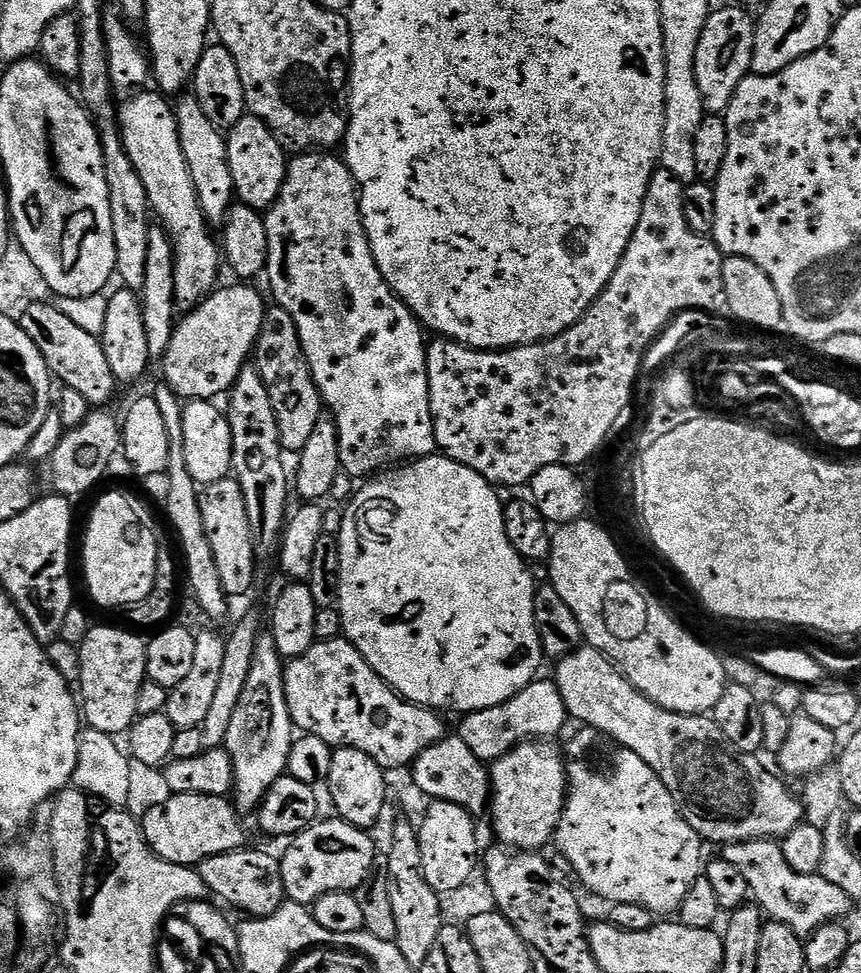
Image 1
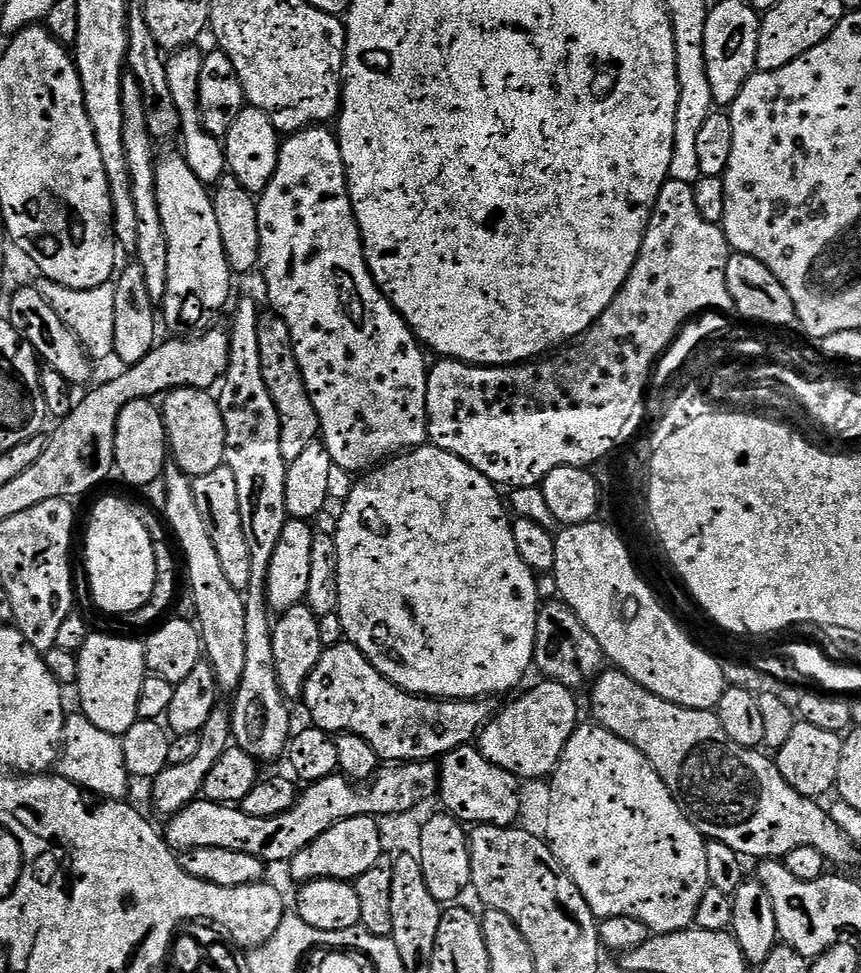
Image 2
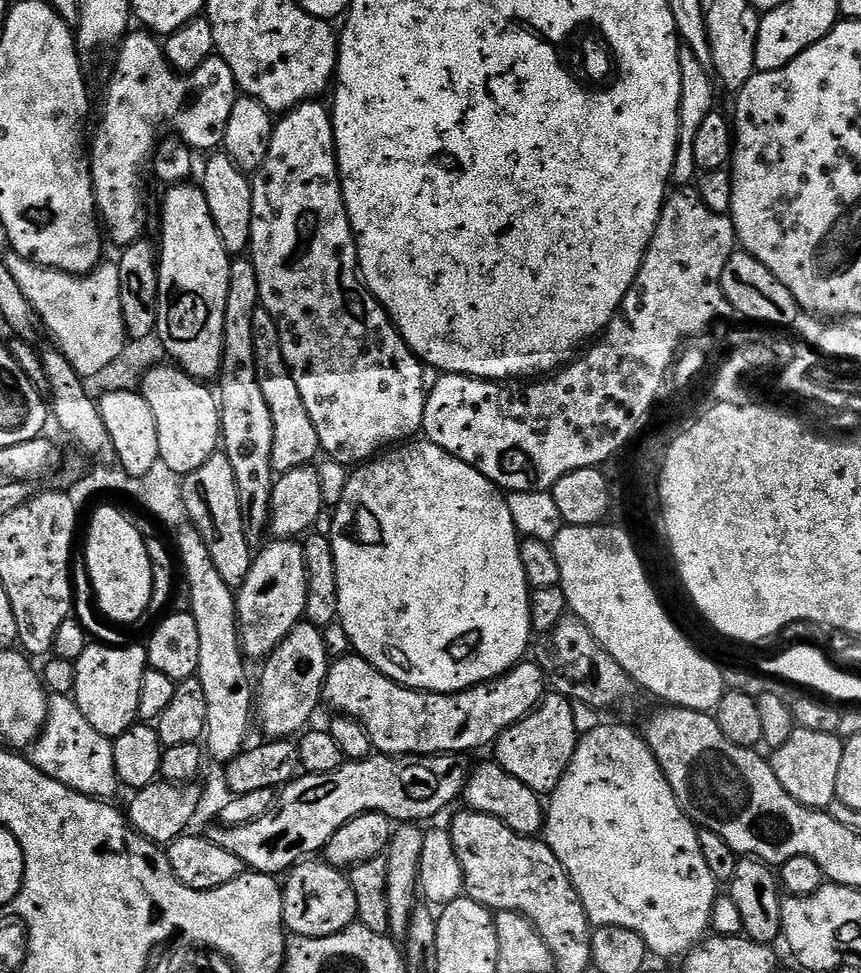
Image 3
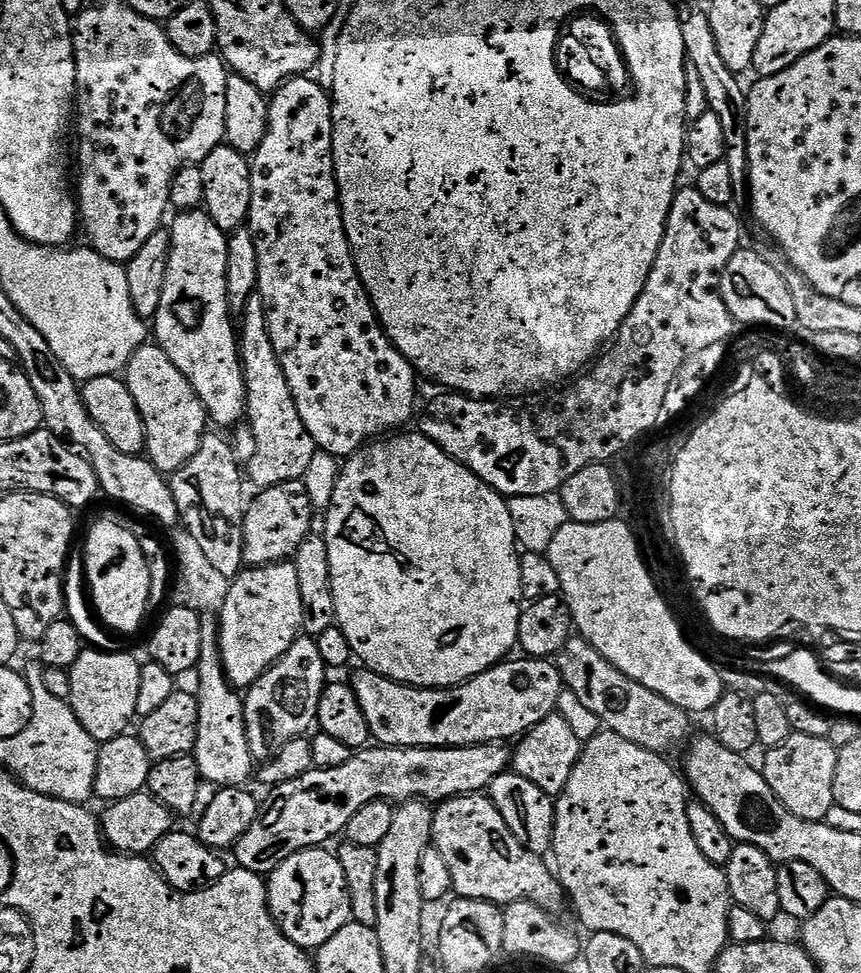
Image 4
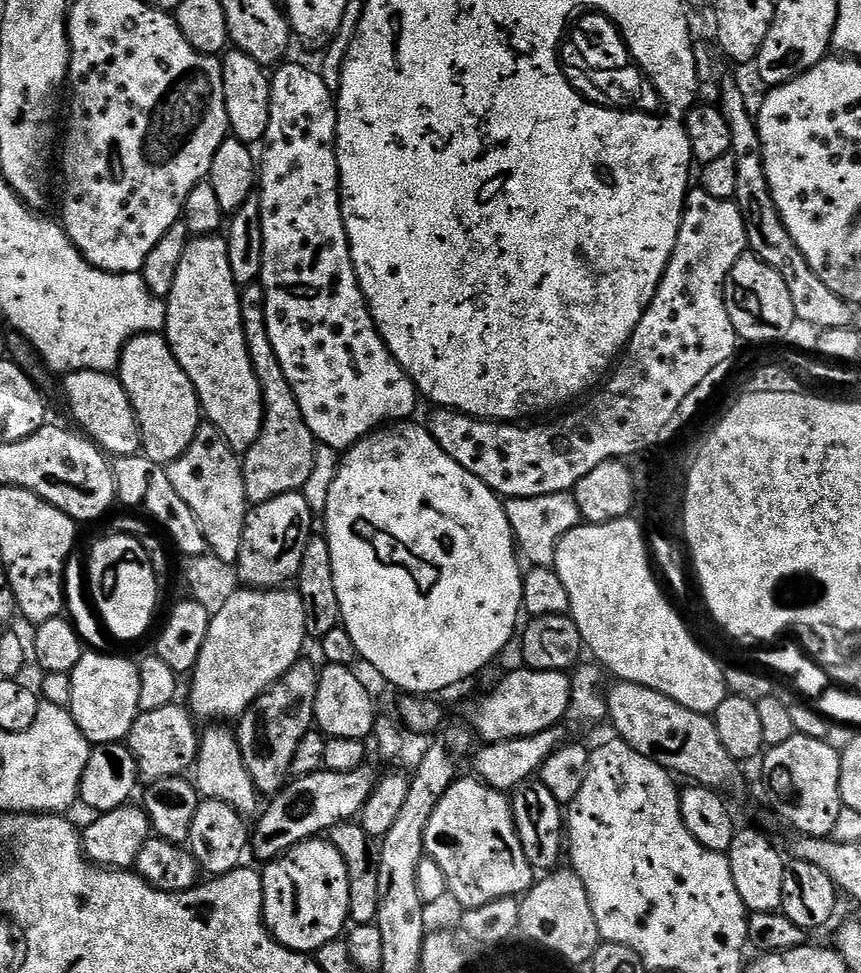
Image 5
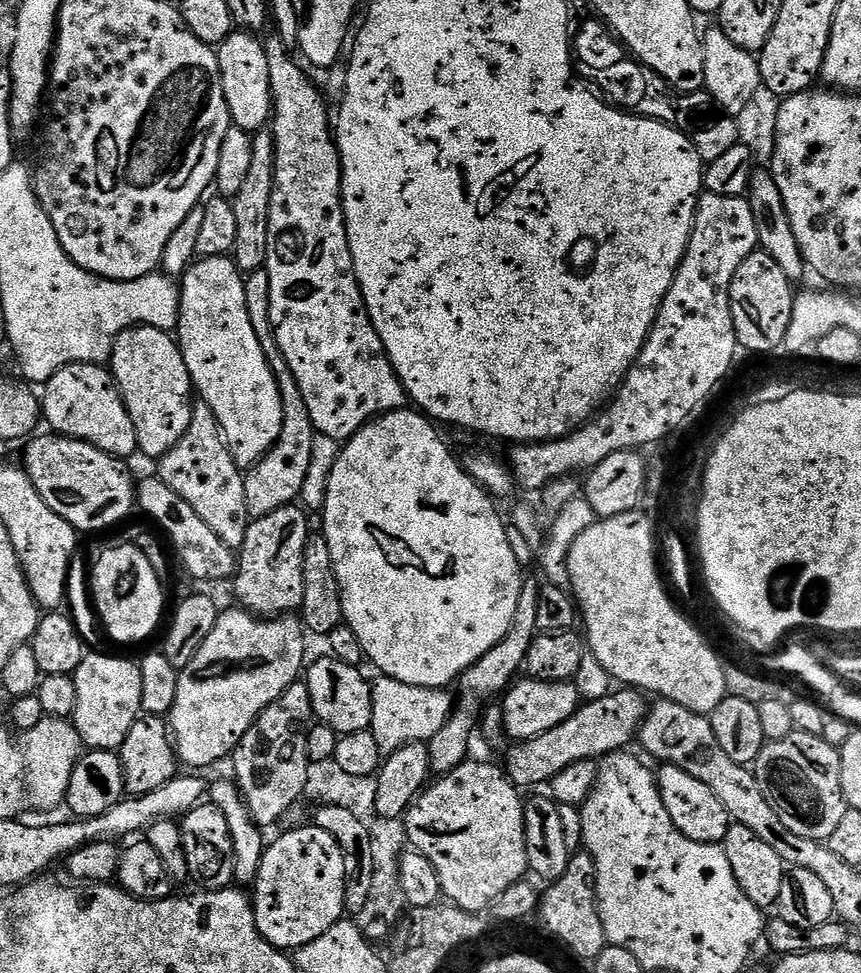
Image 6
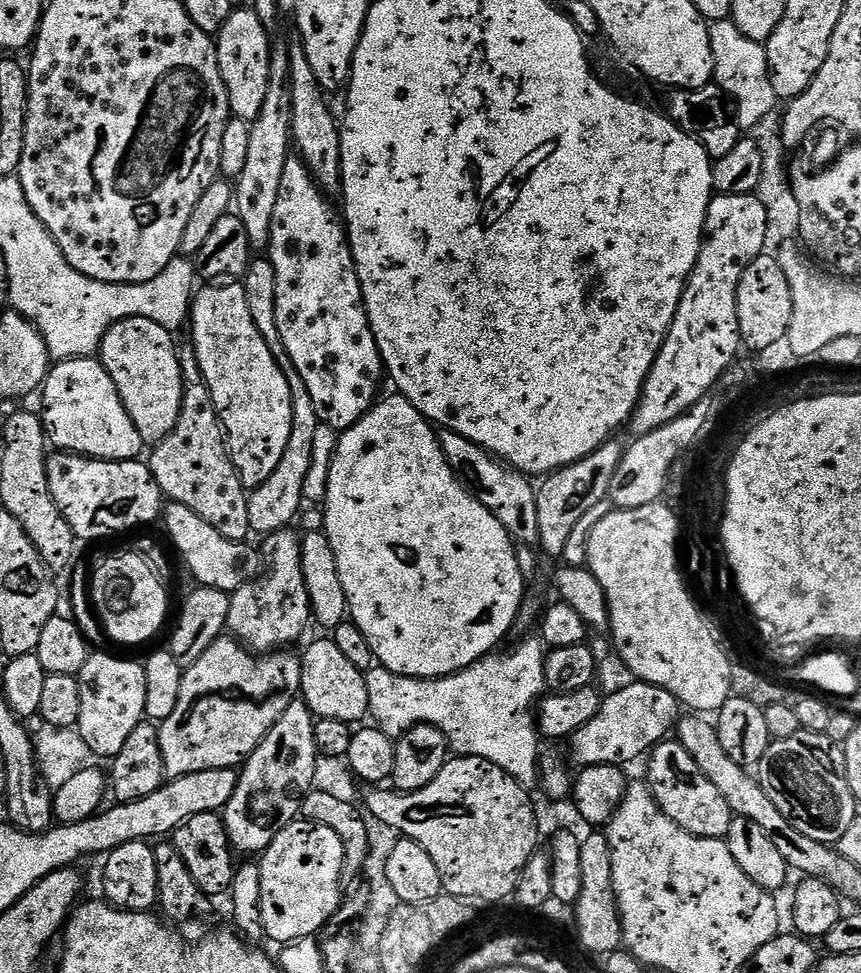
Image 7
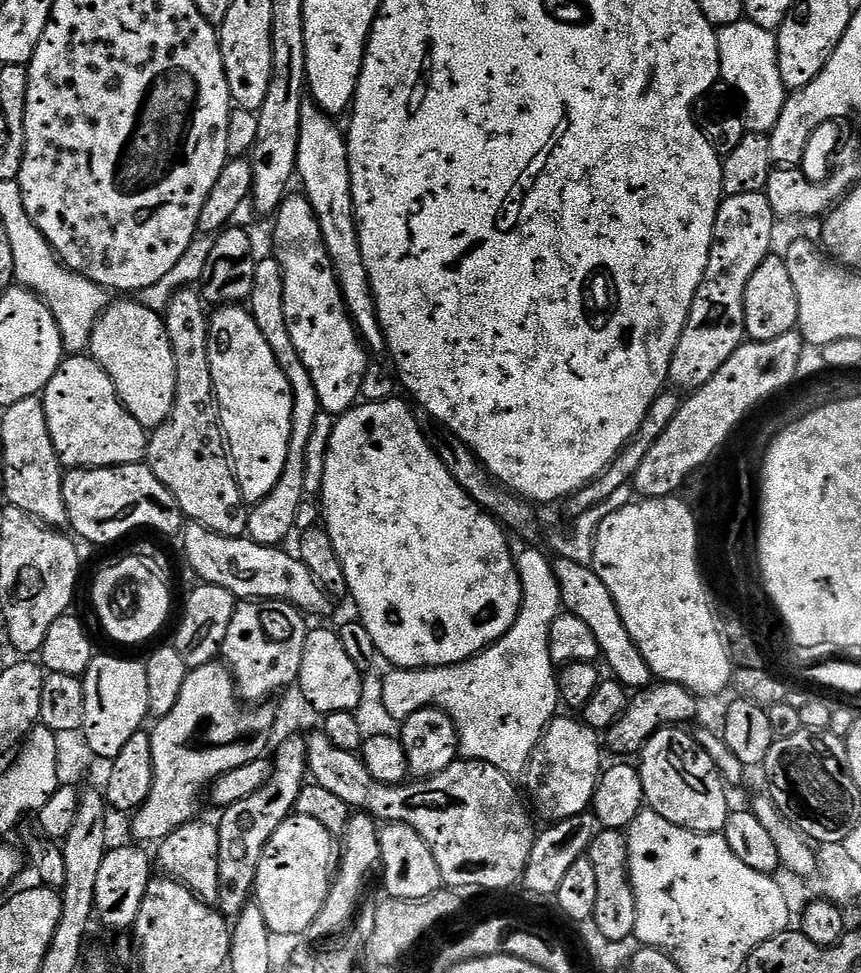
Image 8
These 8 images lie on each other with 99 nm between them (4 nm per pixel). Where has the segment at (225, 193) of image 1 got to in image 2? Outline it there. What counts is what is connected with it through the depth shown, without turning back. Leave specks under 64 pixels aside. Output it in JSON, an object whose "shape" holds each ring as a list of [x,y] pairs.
{"shape":[[[189,46],[175,49],[167,57],[165,63],[167,85],[170,86],[170,95],[174,98],[174,105],[178,110],[180,119],[179,155],[184,157],[186,166],[194,170],[194,174],[209,186],[215,186],[226,174],[228,159],[224,157],[224,146],[221,137],[211,136],[204,128],[202,114],[200,113],[200,79],[202,78],[202,66],[204,65],[205,53],[199,52],[199,47]]]}

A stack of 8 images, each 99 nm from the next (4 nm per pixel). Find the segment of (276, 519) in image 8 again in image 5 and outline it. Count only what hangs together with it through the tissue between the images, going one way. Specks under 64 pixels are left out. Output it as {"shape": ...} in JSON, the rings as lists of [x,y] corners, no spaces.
{"shape":[[[250,284],[241,291],[240,309],[248,353],[264,394],[264,425],[258,434],[258,442],[254,442],[250,450],[242,456],[246,498],[249,505],[255,506],[270,502],[270,498],[278,498],[278,494],[303,490],[306,478],[310,478],[310,470],[314,470],[318,441],[314,438],[310,426],[306,426],[302,410],[298,406],[298,398],[294,398],[294,390],[290,382],[286,382],[282,362],[278,362],[278,354],[274,354],[274,346],[270,346],[270,334],[266,330],[263,284]]]}

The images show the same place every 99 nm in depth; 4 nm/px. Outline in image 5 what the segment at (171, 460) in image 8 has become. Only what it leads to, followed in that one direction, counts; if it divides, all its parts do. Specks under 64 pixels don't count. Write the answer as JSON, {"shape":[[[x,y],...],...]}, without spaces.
{"shape":[[[204,422],[194,434],[194,442],[190,442],[190,446],[175,462],[167,465],[167,470],[170,483],[174,485],[174,490],[178,490],[182,502],[186,502],[190,510],[194,510],[194,518],[198,518],[198,526],[208,543],[208,552],[223,563],[235,565],[242,550],[242,534],[250,507],[246,498],[244,465],[241,457],[229,446],[226,438],[213,424]]]}

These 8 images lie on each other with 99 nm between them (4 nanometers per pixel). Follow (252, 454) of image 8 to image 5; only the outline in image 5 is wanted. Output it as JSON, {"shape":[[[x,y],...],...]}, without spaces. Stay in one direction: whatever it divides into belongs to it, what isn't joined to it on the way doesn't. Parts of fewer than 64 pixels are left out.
{"shape":[[[197,235],[195,238],[189,239],[186,246],[186,254],[182,254],[182,262],[178,262],[178,278],[174,278],[174,290],[170,290],[170,294],[166,298],[168,306],[168,320],[164,323],[164,332],[173,354],[178,358],[178,362],[182,366],[182,370],[186,370],[186,374],[190,378],[190,382],[194,386],[194,390],[200,399],[200,406],[203,415],[206,417],[207,423],[213,424],[219,432],[226,438],[226,442],[238,454],[246,453],[250,450],[250,446],[254,442],[258,442],[258,434],[264,425],[264,394],[260,389],[260,382],[256,377],[256,371],[252,365],[252,359],[248,353],[248,343],[246,342],[246,334],[244,333],[244,323],[242,322],[242,310],[240,309],[241,289],[238,287],[234,274],[230,270],[230,254],[228,253],[228,241],[223,235]]]}

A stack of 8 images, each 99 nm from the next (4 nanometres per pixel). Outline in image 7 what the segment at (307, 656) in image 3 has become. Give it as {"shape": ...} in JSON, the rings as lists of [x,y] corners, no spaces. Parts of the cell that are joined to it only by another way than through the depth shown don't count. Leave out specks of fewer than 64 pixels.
{"shape":[[[303,699],[293,700],[290,706],[274,722],[272,729],[262,738],[262,742],[253,750],[239,769],[240,781],[230,798],[230,802],[222,809],[222,819],[226,826],[228,842],[237,853],[256,852],[263,854],[274,842],[274,838],[288,824],[300,816],[300,803],[313,791],[315,782],[315,762],[318,751],[315,744],[315,723],[312,711]]]}

